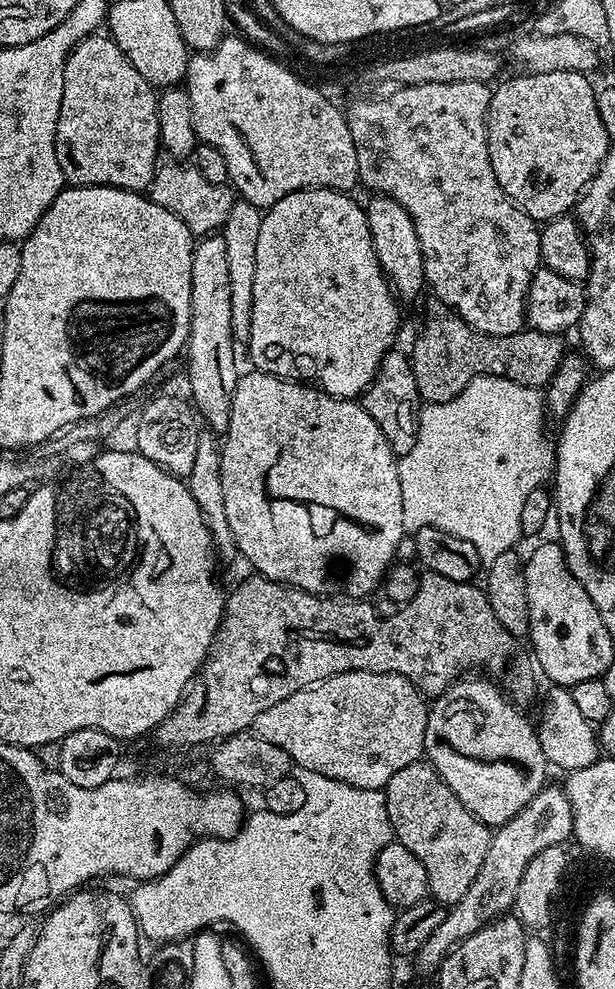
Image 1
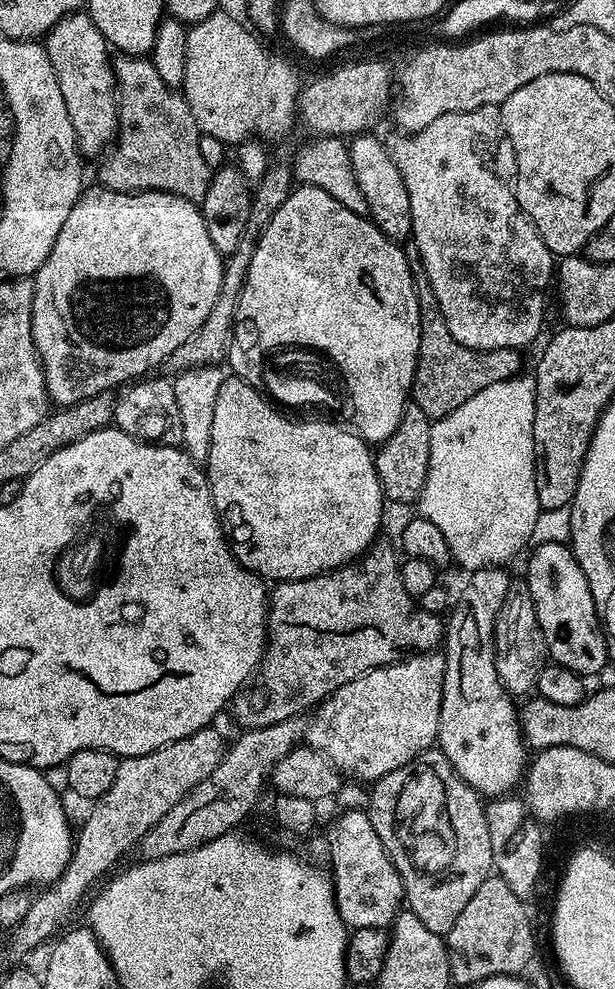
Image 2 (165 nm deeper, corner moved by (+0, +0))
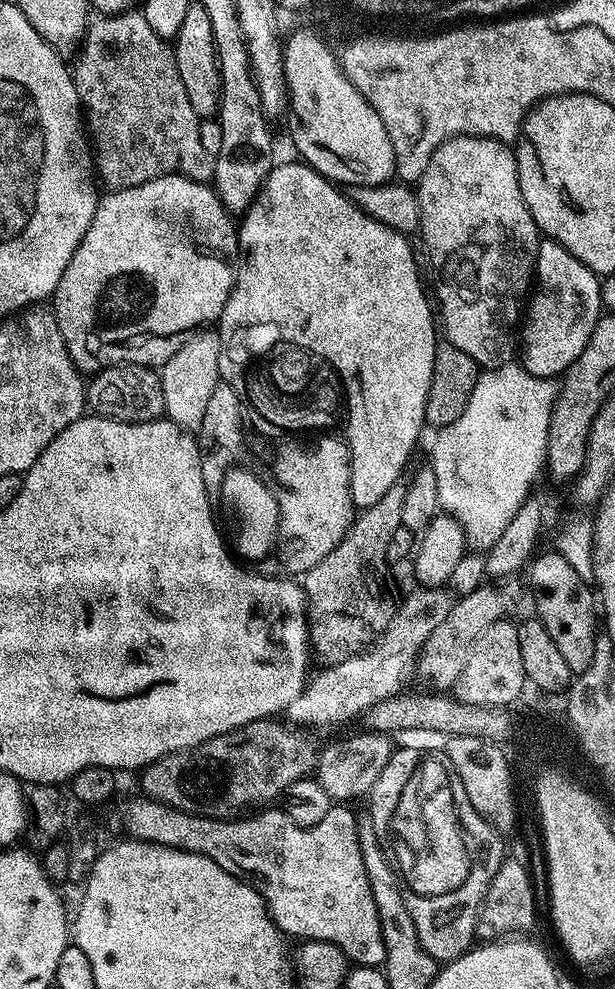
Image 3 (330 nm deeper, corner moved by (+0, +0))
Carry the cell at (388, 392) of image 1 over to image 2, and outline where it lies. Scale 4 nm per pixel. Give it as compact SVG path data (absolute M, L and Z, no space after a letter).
M411 402L404 408L402 422L398 422L398 430L383 444L375 449L376 473L384 491L385 501L396 504L415 505L420 499L426 474L430 466L430 430L433 421L429 420L418 406Z

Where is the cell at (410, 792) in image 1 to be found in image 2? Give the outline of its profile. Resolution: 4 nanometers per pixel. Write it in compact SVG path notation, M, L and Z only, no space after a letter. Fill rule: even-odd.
M439 747L428 748L406 766L406 786L398 804L400 818L380 818L375 822L382 824L372 825L378 826L378 838L382 838L390 862L394 862L402 878L407 911L414 913L426 930L444 936L454 926L454 918L462 914L466 902L474 898L474 890L494 872L485 805L450 766ZM412 772L416 772L416 788L408 782Z

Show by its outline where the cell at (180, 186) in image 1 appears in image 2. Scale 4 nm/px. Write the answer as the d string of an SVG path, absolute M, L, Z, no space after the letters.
M117 55L114 71L118 85L118 131L115 140L99 161L99 183L115 192L169 192L193 202L204 201L206 190L212 181L213 169L202 158L201 148L198 146L200 127L196 124L183 91L166 86L166 82L162 82L159 77L158 70L154 70L151 59L143 56Z

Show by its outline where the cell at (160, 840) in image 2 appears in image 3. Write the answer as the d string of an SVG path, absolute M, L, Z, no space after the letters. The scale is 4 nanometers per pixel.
M417 587L407 596L408 601L395 609L387 630L371 647L342 662L321 667L321 672L305 683L302 694L298 694L298 698L294 698L286 709L287 719L293 725L301 724L296 725L301 729L336 728L354 719L359 712L360 715L367 713L378 702L401 691L400 683L404 675L415 665L422 646L444 621L453 605L449 593L438 588Z

